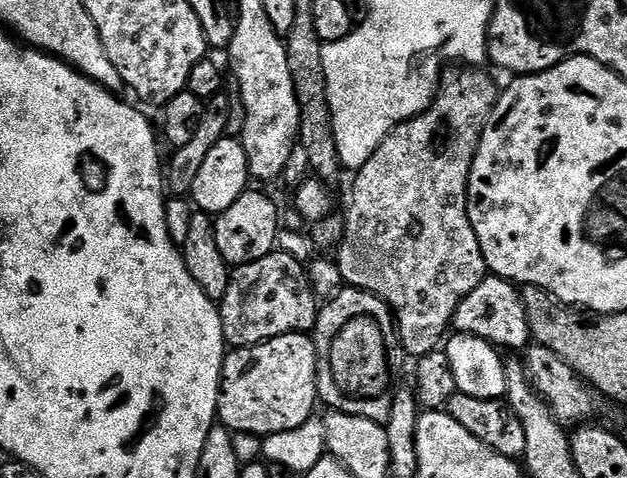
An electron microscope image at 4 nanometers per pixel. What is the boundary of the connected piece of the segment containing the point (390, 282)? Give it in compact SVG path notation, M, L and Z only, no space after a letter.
M483 69L444 70L439 77L439 92L435 94L435 99L431 102L429 110L421 113L416 119L410 119L394 127L389 133L389 137L385 137L385 141L381 141L381 145L377 145L373 157L369 157L369 161L362 163L358 170L354 172L356 175L355 184L351 187L351 204L347 207L347 213L345 212L346 227L342 242L337 247L337 253L339 253L339 255L337 254L337 262L341 269L341 277L346 286L356 287L362 291L373 293L378 299L387 303L394 314L395 322L399 328L399 340L403 342L403 350L408 356L418 357L420 355L428 355L430 351L440 350L441 344L452 326L457 305L461 305L461 301L465 297L469 297L469 293L473 293L473 289L477 289L477 285L481 285L483 279L488 278L487 262L481 253L481 245L477 241L477 233L467 216L467 190L471 180L473 161L475 160L476 153L479 152L479 142L485 133L491 114L495 112L495 106L499 103L500 94L501 87L498 87L483 72Z

